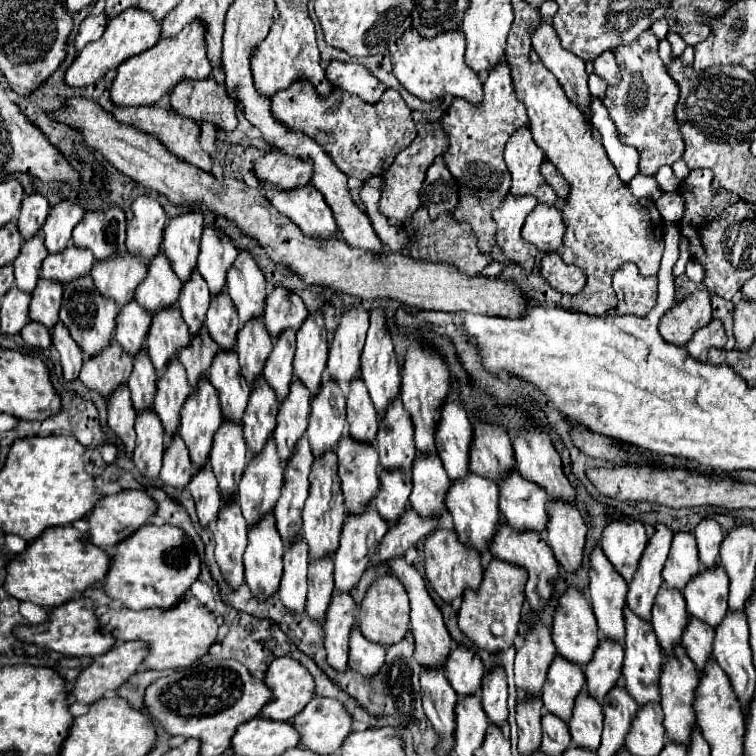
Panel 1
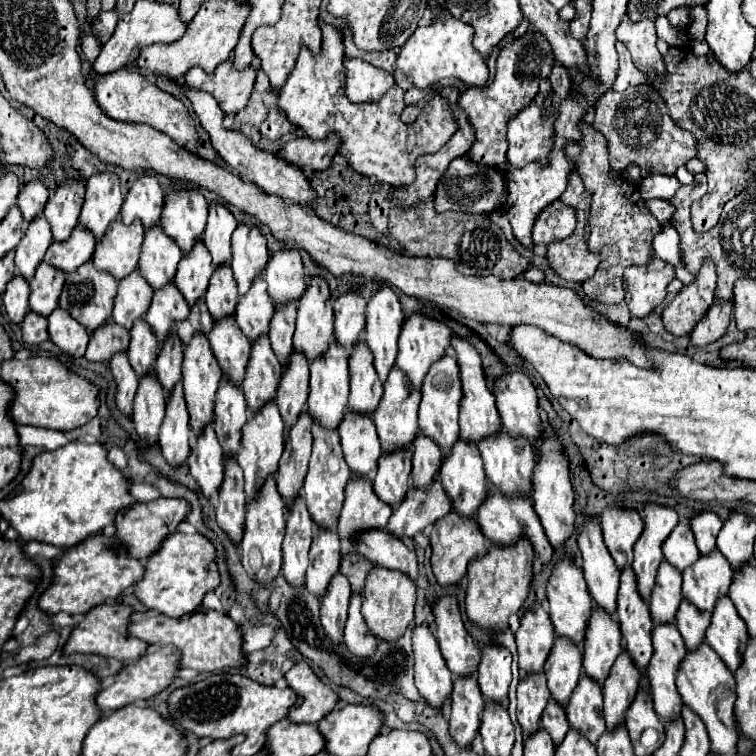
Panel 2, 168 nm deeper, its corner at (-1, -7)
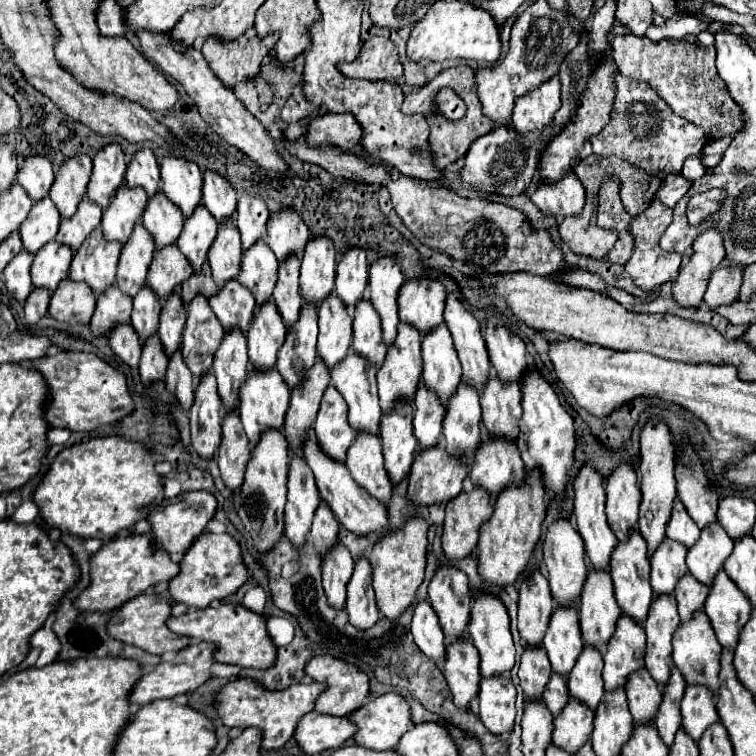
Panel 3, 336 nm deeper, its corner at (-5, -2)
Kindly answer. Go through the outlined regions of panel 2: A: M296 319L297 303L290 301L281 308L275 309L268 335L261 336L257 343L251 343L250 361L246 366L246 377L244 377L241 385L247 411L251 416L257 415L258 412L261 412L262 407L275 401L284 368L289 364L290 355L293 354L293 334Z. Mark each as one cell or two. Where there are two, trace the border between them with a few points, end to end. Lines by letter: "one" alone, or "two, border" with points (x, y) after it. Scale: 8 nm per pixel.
A: two, border (268, 335), (269, 345), (273, 354), (283, 368)

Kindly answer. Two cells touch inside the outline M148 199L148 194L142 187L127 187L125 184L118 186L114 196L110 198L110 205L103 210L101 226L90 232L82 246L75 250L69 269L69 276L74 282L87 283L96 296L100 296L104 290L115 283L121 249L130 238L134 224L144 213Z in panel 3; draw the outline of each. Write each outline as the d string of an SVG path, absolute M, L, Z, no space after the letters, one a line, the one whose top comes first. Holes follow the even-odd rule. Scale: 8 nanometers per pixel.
M118 186L110 205L103 210L101 228L103 236L110 241L118 241L123 245L130 238L134 224L141 218L148 194L142 187Z
M101 226L86 236L71 259L69 276L74 282L87 283L96 296L115 283L123 244L103 236Z

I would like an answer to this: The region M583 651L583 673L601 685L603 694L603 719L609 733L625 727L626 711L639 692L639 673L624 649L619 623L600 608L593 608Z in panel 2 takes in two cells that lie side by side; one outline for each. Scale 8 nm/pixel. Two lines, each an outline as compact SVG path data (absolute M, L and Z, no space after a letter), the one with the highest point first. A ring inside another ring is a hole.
M593 608L583 651L583 673L601 685L624 649L619 623L600 608Z
M623 649L622 654L611 668L609 676L603 684L601 684L603 694L603 719L609 733L620 730L625 727L626 711L629 711L630 704L633 704L634 698L639 692L639 673L631 663L630 655L627 655L627 650Z

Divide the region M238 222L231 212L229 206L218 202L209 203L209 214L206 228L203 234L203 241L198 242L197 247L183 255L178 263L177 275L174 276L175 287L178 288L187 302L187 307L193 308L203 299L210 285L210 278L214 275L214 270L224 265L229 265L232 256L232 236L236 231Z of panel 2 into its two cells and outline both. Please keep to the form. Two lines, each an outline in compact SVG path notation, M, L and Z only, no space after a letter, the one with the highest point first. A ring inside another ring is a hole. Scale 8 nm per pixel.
M209 203L209 214L203 234L203 247L211 257L213 268L229 265L232 256L232 236L238 222L229 206Z
M203 241L198 242L197 247L190 251L189 255L183 255L178 263L174 283L182 294L183 300L187 302L187 307L192 309L194 304L203 299L208 291L214 270L211 257L203 247Z

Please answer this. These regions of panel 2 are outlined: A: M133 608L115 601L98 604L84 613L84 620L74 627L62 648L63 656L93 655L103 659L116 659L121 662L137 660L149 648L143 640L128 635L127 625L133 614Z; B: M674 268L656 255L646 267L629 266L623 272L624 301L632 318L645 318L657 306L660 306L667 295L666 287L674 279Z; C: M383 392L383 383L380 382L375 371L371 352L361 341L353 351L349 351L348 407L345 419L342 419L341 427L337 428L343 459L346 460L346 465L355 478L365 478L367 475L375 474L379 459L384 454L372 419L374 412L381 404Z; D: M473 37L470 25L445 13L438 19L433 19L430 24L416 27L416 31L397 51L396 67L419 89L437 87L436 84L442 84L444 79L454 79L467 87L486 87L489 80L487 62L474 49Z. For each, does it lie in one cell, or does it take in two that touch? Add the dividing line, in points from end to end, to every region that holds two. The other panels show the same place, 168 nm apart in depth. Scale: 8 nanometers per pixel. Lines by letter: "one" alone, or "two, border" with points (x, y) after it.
A: one
B: one
C: two, border (347, 409), (353, 414), (365, 414), (371, 418)
D: one

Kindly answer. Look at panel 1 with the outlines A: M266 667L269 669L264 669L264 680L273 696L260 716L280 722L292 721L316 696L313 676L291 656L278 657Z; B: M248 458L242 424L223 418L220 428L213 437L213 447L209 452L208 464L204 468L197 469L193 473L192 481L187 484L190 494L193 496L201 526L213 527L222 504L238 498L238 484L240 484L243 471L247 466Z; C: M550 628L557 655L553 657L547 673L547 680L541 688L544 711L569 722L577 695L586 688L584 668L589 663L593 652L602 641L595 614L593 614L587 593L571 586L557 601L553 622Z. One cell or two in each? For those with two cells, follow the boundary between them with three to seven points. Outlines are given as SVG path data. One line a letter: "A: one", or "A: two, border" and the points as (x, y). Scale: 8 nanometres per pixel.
A: one
B: two, border (207, 464), (216, 478), (217, 489), (223, 502)
C: two, border (557, 655), (562, 655), (583, 668)

